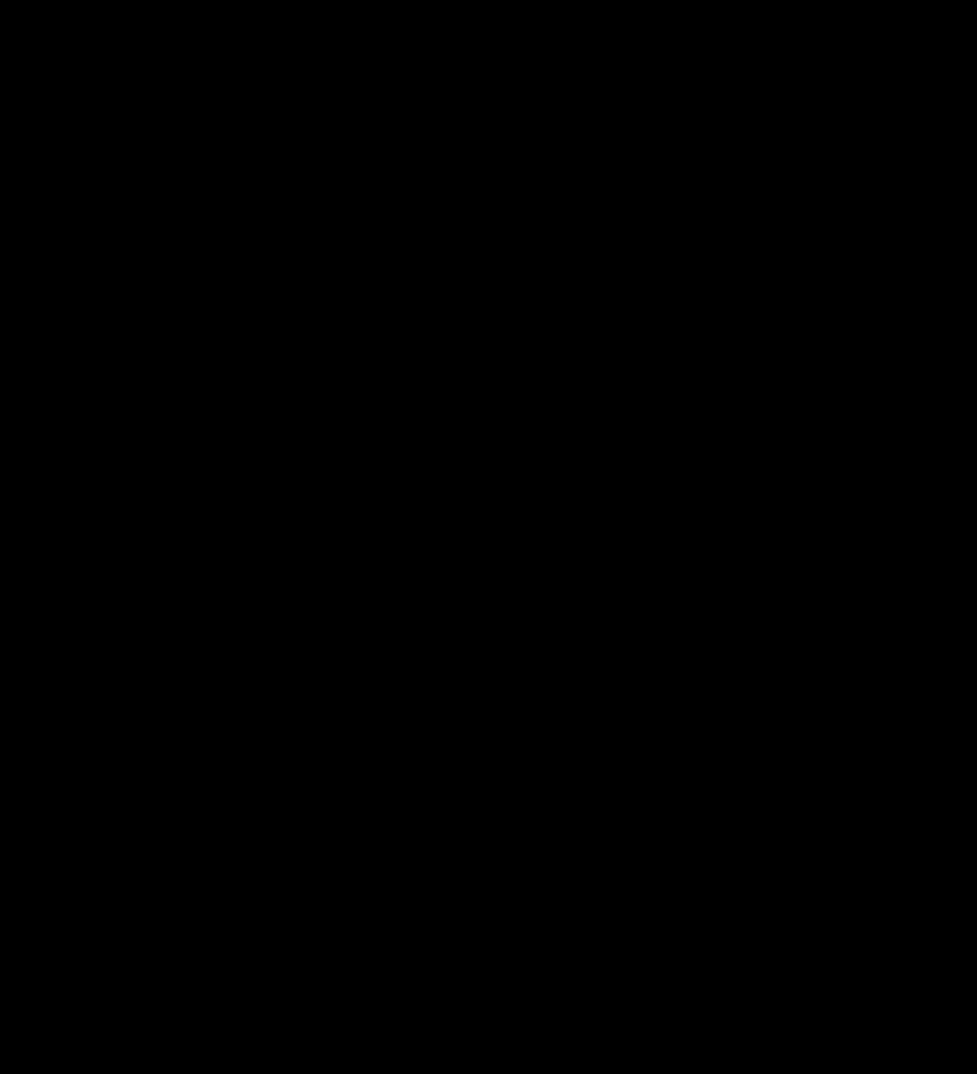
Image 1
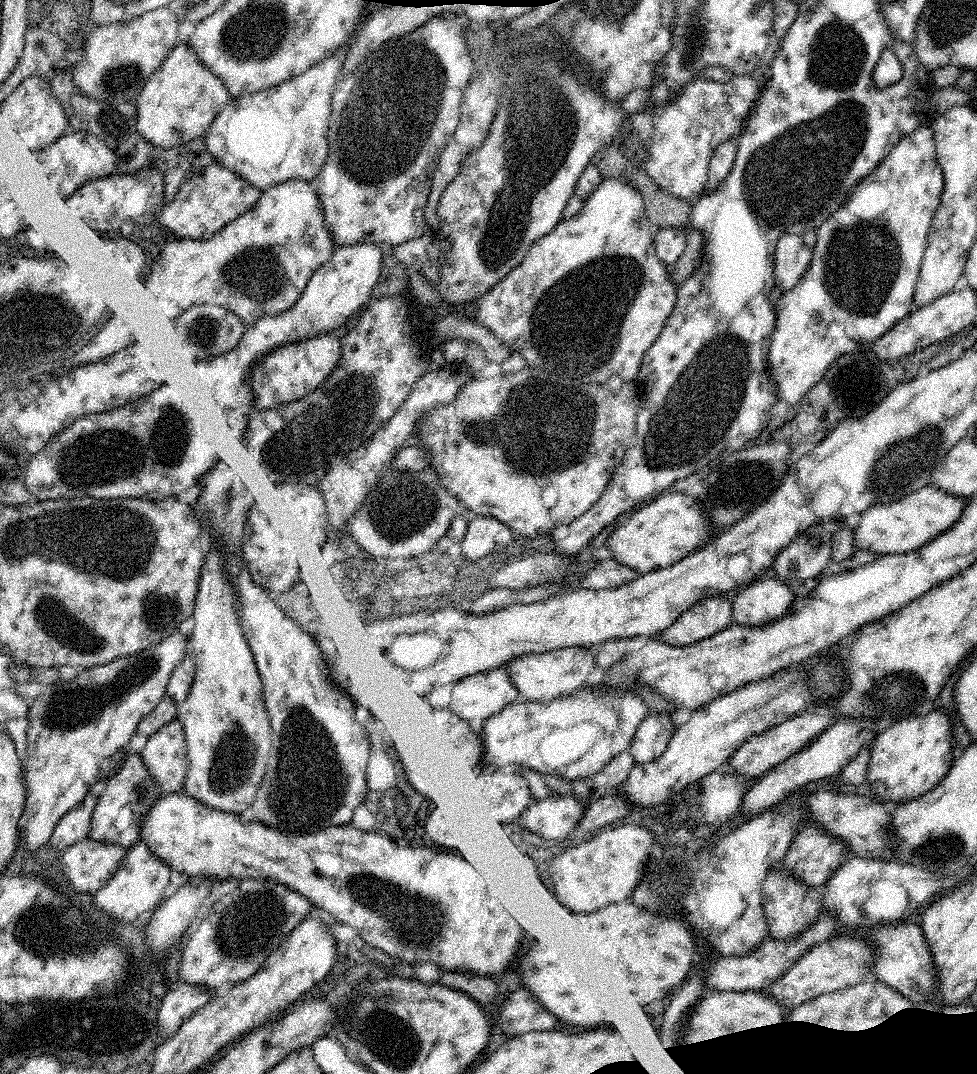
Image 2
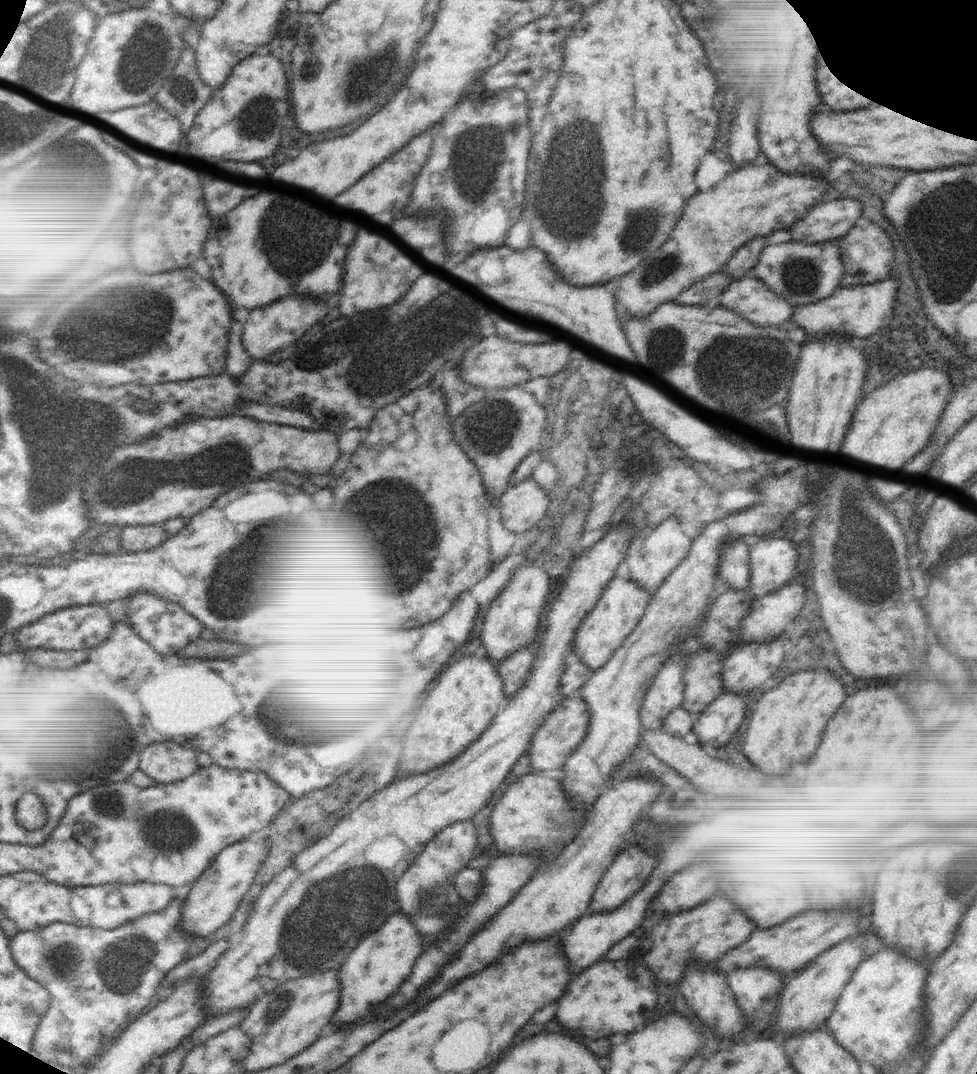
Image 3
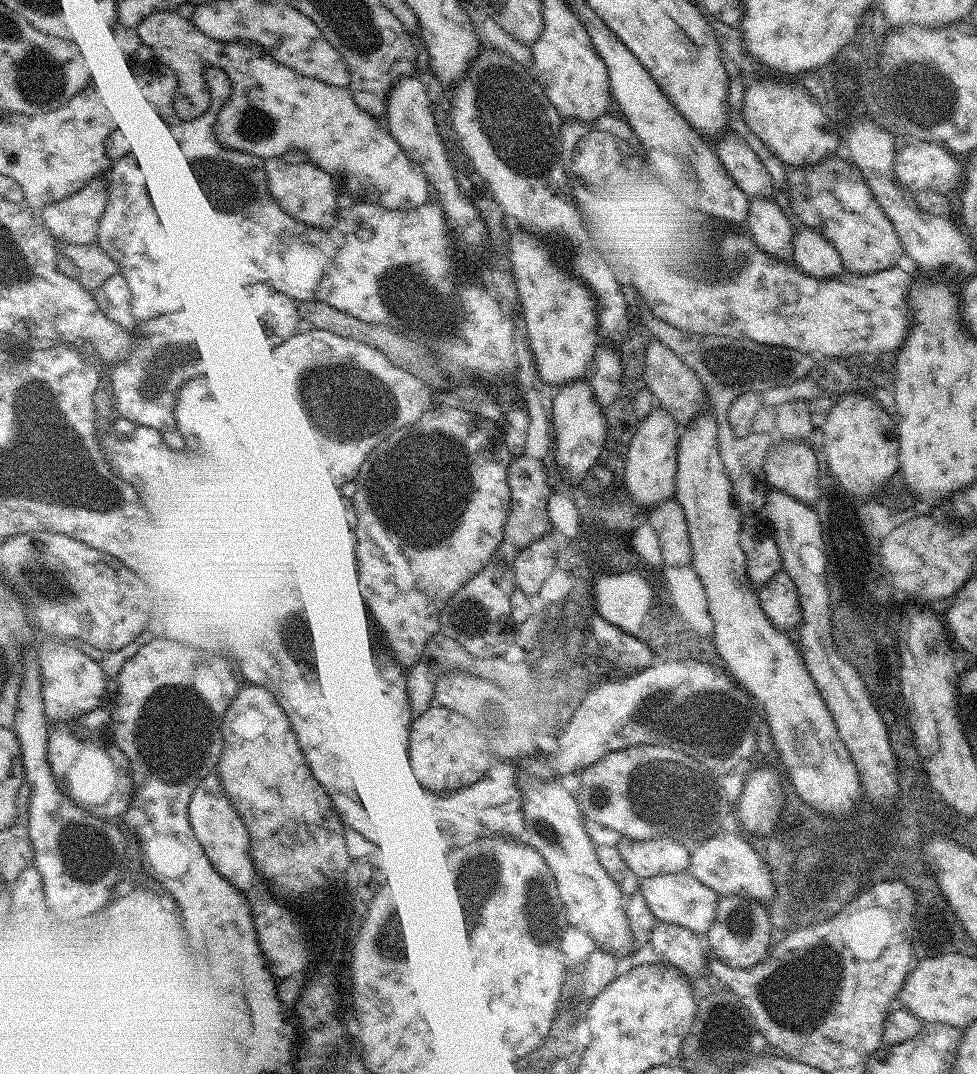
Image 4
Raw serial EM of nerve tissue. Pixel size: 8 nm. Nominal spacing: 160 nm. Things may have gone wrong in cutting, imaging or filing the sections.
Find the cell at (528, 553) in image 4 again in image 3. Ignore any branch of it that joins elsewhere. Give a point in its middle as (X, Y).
(521, 508)

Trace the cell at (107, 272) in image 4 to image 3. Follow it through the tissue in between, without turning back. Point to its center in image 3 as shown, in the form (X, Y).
(57, 659)

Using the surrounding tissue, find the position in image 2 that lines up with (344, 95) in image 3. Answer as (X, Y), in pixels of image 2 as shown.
(57, 313)

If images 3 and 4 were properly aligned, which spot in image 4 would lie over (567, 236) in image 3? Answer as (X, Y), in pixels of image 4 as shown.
(468, 850)

